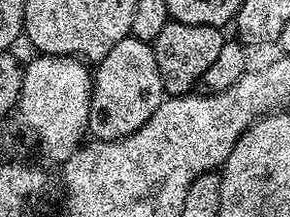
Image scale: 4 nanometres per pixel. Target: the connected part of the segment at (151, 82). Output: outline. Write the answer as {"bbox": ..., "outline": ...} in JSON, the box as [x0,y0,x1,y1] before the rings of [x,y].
{"bbox":[90,37,164,141],"outline":[[[125,37],[104,55],[102,61],[97,62],[92,73],[94,90],[90,100],[90,133],[99,141],[118,141],[121,137],[132,135],[160,107],[164,99],[162,80],[160,79],[160,67],[156,67],[156,55],[153,44],[149,41],[141,41],[135,37]]]}

